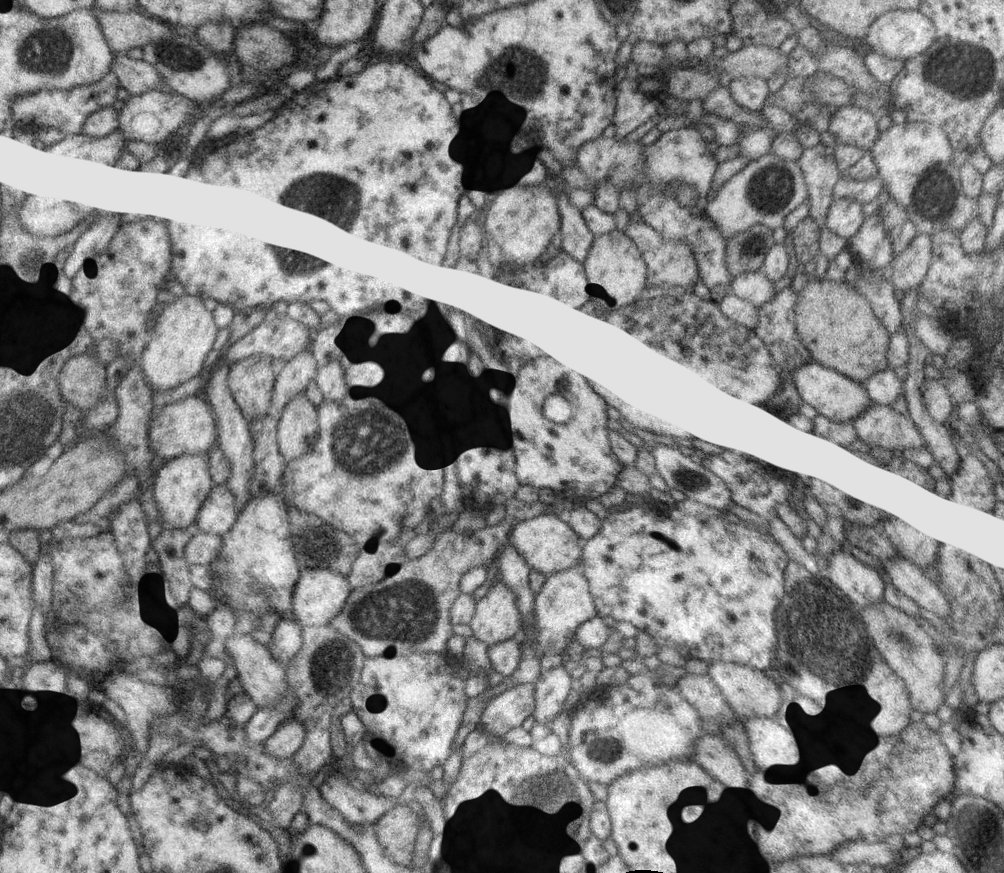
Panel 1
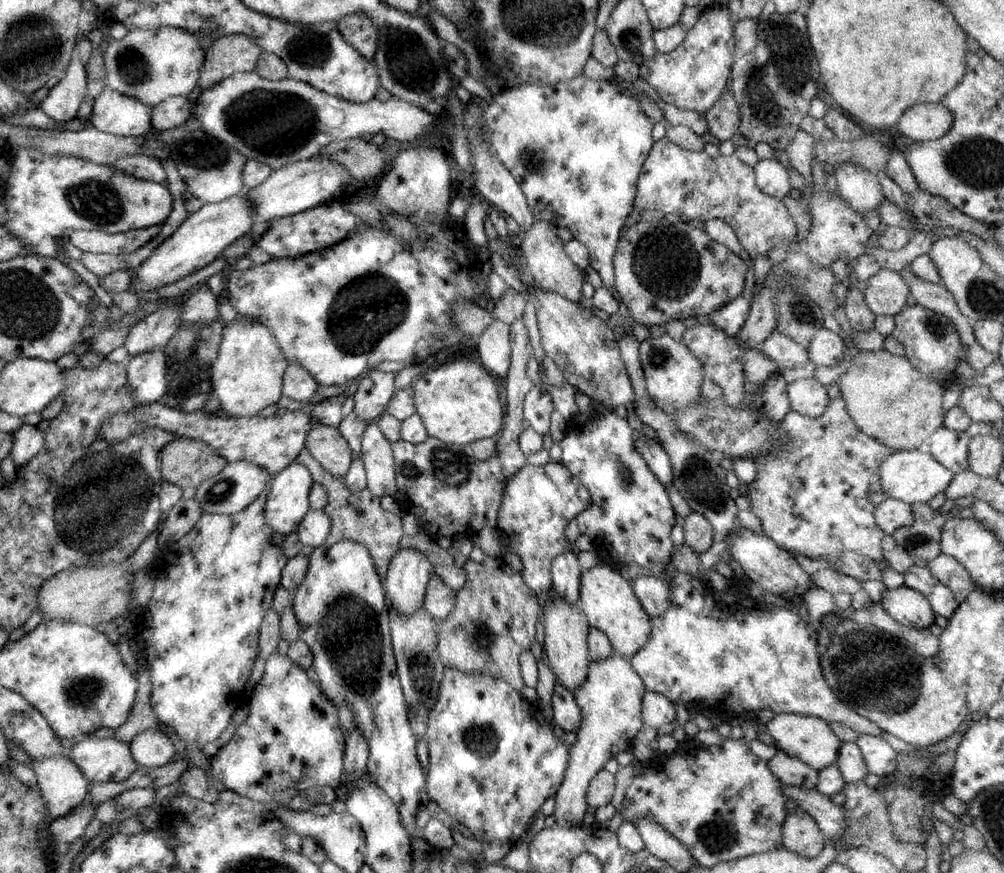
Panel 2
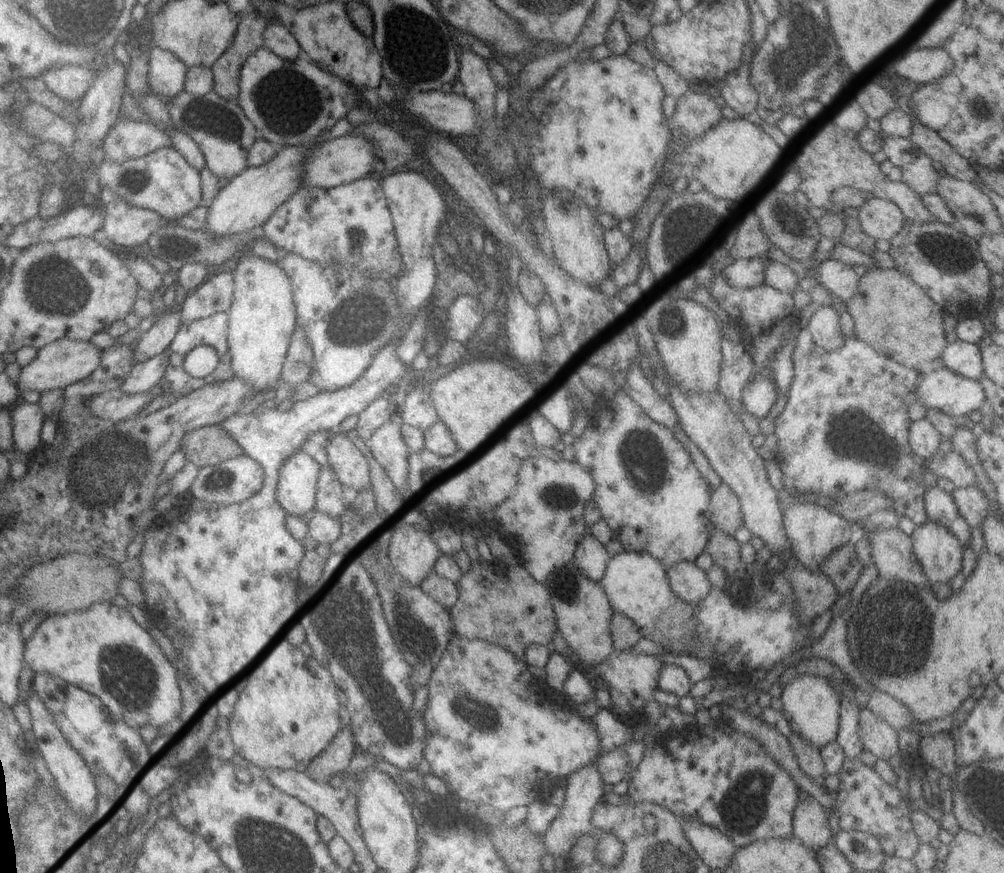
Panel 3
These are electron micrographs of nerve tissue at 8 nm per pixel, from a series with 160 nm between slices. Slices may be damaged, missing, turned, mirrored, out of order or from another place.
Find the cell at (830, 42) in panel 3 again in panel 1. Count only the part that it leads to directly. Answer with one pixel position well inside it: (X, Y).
(757, 14)

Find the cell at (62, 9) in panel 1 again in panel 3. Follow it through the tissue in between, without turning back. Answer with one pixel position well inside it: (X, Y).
(167, 75)

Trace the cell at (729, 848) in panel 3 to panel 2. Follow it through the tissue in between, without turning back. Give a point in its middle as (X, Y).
(657, 839)

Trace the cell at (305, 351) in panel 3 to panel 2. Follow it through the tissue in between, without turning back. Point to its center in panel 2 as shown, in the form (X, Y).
(301, 386)

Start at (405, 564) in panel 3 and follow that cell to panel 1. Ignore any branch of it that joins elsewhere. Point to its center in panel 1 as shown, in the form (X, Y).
(322, 591)

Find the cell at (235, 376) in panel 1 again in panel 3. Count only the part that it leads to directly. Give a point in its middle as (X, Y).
(347, 461)

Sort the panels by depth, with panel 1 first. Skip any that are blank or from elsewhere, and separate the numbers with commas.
1, 2, 3

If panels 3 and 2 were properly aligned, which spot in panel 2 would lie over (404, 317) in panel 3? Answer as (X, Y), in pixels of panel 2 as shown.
(391, 323)

